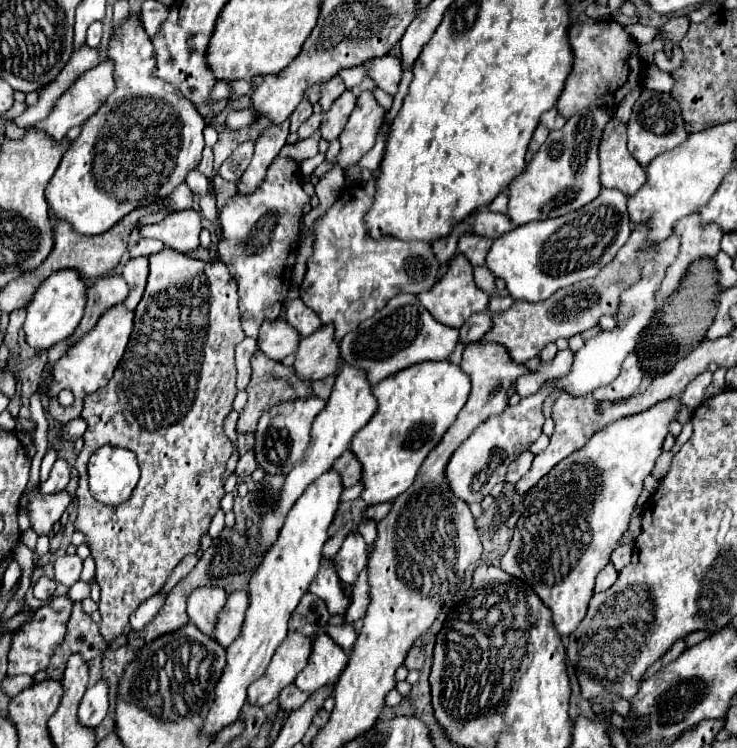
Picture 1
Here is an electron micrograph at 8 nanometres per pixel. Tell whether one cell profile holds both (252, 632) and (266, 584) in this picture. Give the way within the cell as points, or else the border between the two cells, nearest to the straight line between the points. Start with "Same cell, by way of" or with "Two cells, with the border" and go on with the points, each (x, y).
Same cell, by way of (259, 608)

